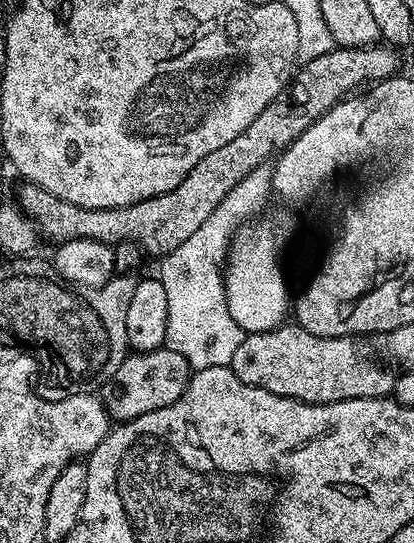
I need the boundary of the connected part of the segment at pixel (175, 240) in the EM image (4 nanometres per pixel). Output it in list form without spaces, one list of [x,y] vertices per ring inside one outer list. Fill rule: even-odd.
[[[374,45],[372,47],[338,47],[324,53],[315,60],[302,62],[296,68],[291,82],[235,137],[235,141],[227,141],[215,149],[215,153],[207,153],[195,169],[175,185],[167,193],[159,197],[151,197],[147,201],[139,201],[135,205],[116,207],[115,209],[83,209],[79,205],[71,205],[71,201],[63,201],[55,197],[55,193],[47,193],[34,183],[22,182],[17,191],[16,206],[24,211],[25,216],[37,226],[42,236],[53,239],[54,244],[66,243],[72,239],[90,239],[91,241],[103,241],[107,244],[122,243],[123,241],[135,241],[141,244],[142,252],[149,251],[156,257],[164,257],[171,254],[191,233],[199,230],[199,225],[211,217],[211,212],[247,173],[251,173],[256,167],[264,167],[278,153],[290,147],[327,109],[331,109],[336,103],[340,103],[350,93],[356,92],[362,86],[380,83],[391,75],[398,74],[398,52],[388,45]]]

